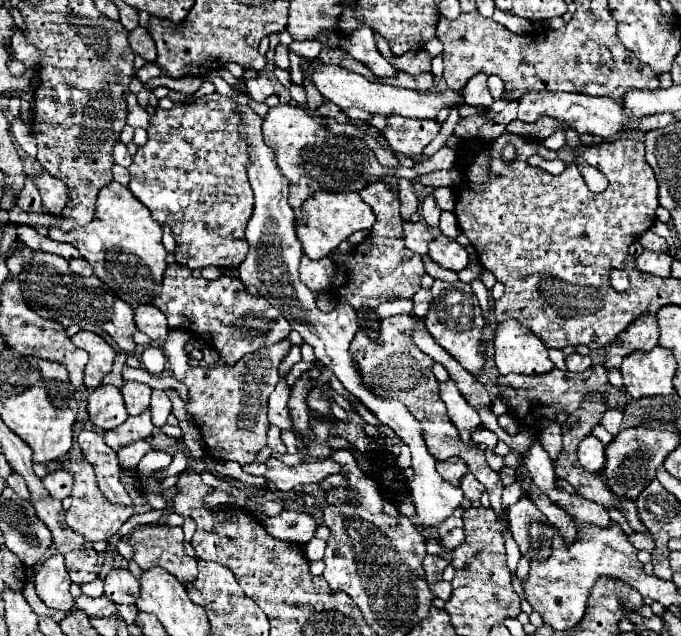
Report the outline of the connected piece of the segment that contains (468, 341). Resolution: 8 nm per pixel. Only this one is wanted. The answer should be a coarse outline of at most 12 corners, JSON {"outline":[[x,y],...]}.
{"outline":[[435,280],[425,326],[465,370],[483,368],[483,314],[469,284]]}

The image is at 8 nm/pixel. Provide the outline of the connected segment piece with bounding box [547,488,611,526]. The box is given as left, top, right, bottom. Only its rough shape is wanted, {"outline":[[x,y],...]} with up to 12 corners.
{"outline":[[555,488],[547,496],[583,524],[609,526],[601,504]]}

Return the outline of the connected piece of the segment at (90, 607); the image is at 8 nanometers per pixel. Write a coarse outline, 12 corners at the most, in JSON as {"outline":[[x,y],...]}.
{"outline":[[107,596],[75,598],[87,616],[115,616],[115,604]]}

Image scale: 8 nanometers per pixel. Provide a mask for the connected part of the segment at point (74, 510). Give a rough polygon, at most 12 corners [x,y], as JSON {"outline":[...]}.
{"outline":[[63,458],[75,478],[67,524],[87,540],[109,540],[127,518],[151,510],[123,472],[133,508],[111,504],[85,458]]}

